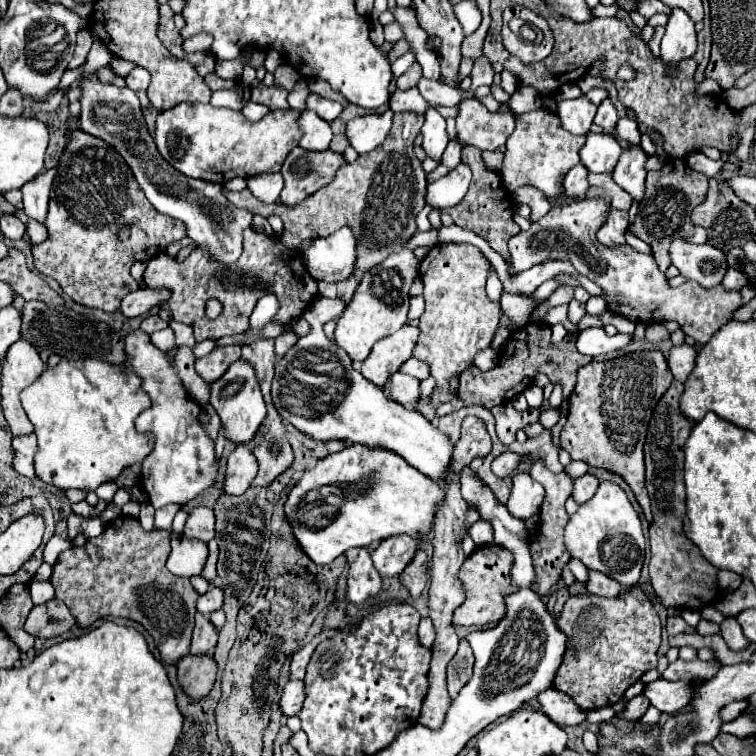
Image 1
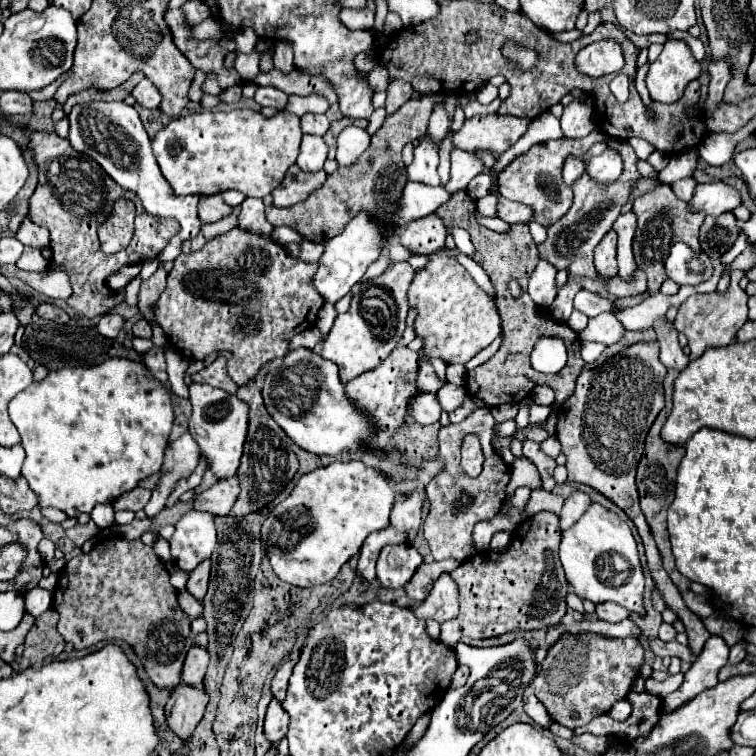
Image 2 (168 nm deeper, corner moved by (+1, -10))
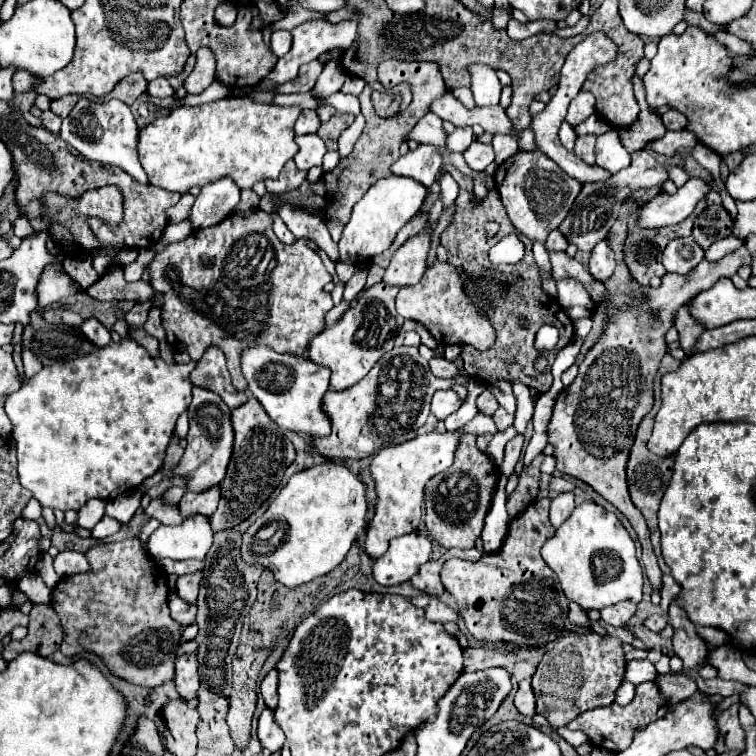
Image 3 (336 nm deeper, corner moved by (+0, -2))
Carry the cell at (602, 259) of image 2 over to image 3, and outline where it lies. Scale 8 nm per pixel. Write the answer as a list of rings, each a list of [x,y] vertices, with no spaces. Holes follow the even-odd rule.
[[[603,239],[591,251],[589,271],[597,281],[605,281],[613,275],[613,269],[615,269],[615,255],[609,247],[609,239]]]

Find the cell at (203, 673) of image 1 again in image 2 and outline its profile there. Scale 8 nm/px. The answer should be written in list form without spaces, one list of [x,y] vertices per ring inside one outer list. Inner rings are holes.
[[[180,683],[168,703],[166,703],[166,725],[170,731],[174,731],[180,739],[190,739],[196,725],[200,723],[204,715],[204,707],[208,703],[208,695],[204,689],[186,687]]]

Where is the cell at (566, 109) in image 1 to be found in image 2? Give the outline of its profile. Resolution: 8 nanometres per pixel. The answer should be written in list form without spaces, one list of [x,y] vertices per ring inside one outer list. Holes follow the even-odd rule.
[[[572,101],[564,107],[564,113],[560,117],[560,125],[566,137],[582,139],[594,129],[594,111],[590,105],[584,105],[580,101]]]

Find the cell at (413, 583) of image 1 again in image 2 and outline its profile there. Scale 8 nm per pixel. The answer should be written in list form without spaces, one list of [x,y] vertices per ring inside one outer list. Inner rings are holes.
[[[454,559],[434,561],[434,563],[422,563],[422,567],[418,567],[418,571],[414,573],[414,577],[410,579],[410,583],[408,583],[404,589],[406,589],[406,593],[408,593],[412,599],[424,601],[426,595],[430,593],[432,585],[434,585],[434,581],[436,581],[442,573],[446,573],[446,571],[450,571],[450,569],[456,569],[456,567],[460,567],[460,563],[454,561]]]

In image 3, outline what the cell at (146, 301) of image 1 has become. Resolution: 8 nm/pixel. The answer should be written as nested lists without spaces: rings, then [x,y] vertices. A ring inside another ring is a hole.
[[[89,317],[81,323],[81,333],[91,339],[91,343],[95,343],[97,347],[105,347],[107,343],[111,343],[111,331],[95,317]]]

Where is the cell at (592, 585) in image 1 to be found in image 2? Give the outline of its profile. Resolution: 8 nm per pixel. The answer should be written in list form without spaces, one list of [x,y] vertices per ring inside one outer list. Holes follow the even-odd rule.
[[[600,603],[600,605],[596,605],[596,615],[602,621],[618,623],[618,621],[628,619],[630,617],[630,611],[626,611],[624,607],[618,607],[616,603]]]

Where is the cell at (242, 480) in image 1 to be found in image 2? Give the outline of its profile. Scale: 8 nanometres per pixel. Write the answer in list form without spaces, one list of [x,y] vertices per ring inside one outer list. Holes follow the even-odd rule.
[[[230,477],[224,481],[218,481],[210,489],[198,493],[194,497],[192,509],[206,511],[210,515],[228,515],[230,507],[234,505],[234,499],[238,497],[238,479]]]

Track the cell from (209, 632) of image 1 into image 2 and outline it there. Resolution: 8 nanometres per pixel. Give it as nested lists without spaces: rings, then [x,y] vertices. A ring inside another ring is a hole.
[[[192,647],[186,655],[186,661],[184,661],[184,669],[182,669],[182,683],[186,685],[200,685],[202,679],[204,679],[204,673],[206,673],[206,667],[208,667],[208,651],[202,649],[202,647]]]

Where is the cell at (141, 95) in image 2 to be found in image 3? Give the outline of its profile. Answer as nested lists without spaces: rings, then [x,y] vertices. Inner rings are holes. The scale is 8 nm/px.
[[[159,77],[159,79],[149,81],[149,85],[147,85],[147,93],[153,95],[153,97],[169,97],[169,95],[175,95],[173,87],[169,85],[169,81],[167,81],[165,77]]]

